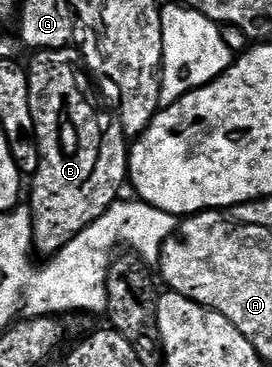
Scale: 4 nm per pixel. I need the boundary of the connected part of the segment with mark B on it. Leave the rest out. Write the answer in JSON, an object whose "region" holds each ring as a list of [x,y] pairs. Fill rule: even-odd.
{"region":[[[77,48],[43,49],[31,57],[34,58],[28,61],[28,99],[38,136],[40,163],[32,175],[34,182],[28,185],[28,208],[34,228],[33,252],[53,255],[119,200],[121,193],[118,192],[128,181],[128,138],[117,116],[94,102],[84,58]]]}

